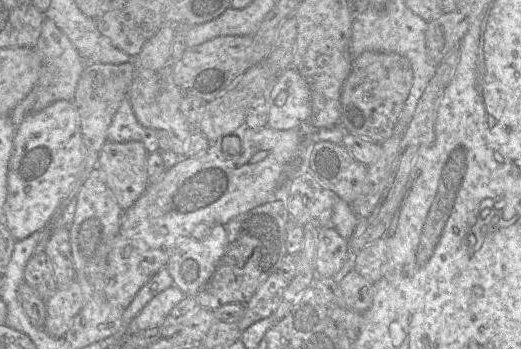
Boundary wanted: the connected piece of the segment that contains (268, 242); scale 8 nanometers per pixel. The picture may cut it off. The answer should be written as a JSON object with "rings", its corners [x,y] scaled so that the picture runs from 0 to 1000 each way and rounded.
{"rings":[[[539,573],[497,587],[445,628],[434,648],[436,708],[415,759],[409,788],[372,848],[380,877],[399,888],[440,868],[472,871],[499,817],[534,779],[549,716],[549,645],[557,613]]]}

